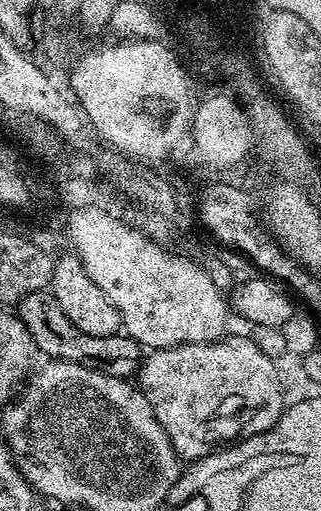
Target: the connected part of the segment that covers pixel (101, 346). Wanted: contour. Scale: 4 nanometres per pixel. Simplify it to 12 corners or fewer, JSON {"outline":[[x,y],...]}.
{"outline":[[51,290],[18,314],[37,352],[115,379],[139,372],[142,348],[124,333],[90,337]]}

